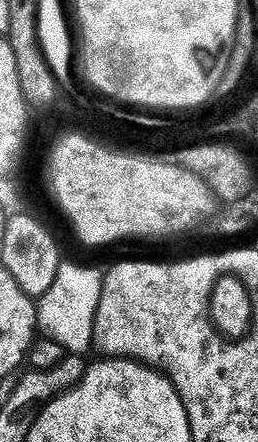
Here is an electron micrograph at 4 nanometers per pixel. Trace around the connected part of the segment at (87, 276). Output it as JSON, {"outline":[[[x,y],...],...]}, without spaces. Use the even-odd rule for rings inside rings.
{"outline":[[[62,262],[51,289],[38,300],[37,317],[40,330],[61,344],[70,354],[88,354],[97,337],[99,307],[102,300],[103,278],[92,267]]]}

